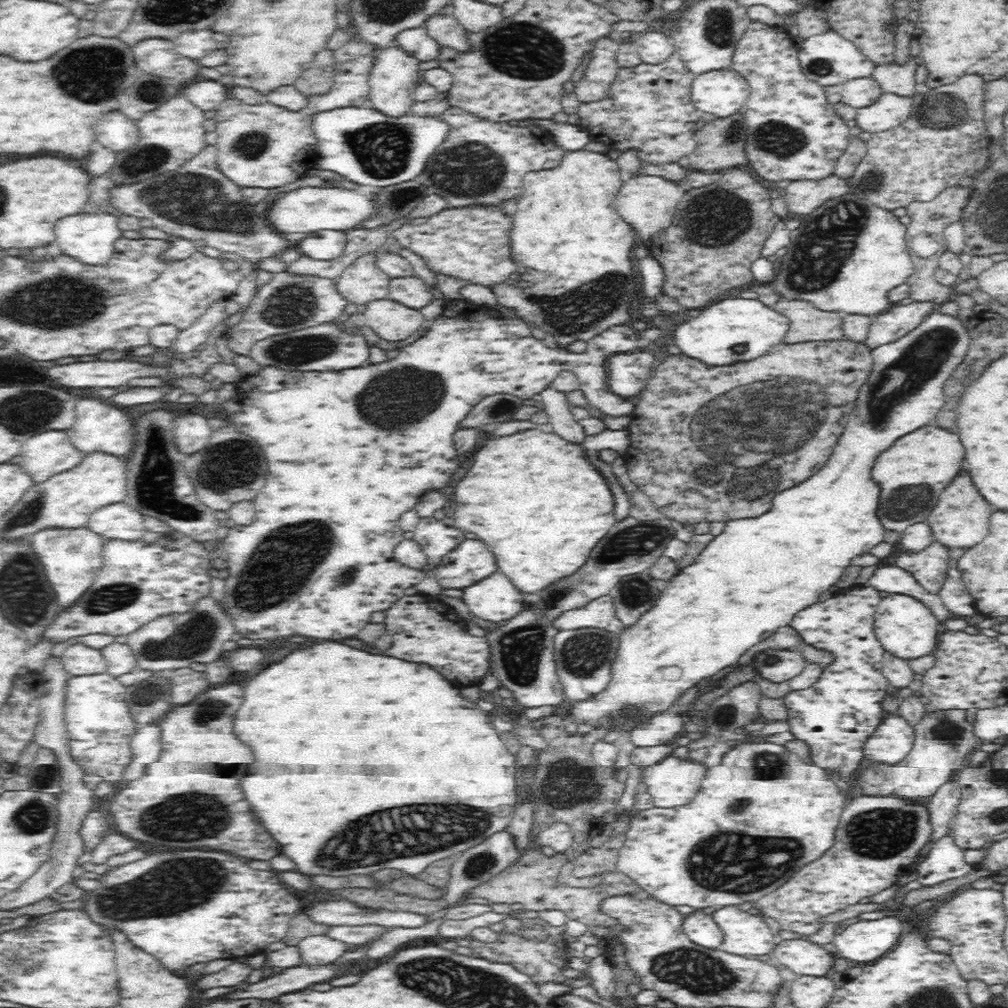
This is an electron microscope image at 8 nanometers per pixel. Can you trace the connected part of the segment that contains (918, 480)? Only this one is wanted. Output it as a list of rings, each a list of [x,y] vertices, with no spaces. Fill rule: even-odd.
[[[924,426],[912,434],[902,436],[878,456],[872,467],[872,478],[881,488],[878,519],[888,532],[904,532],[909,525],[925,522],[929,512],[940,500],[940,493],[952,484],[958,472],[964,468],[964,446],[960,438],[952,432],[946,432],[936,426]],[[948,462],[954,466],[954,472],[948,474]]]

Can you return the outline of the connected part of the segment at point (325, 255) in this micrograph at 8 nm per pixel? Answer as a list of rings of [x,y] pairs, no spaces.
[[[323,230],[303,239],[295,239],[302,254],[316,260],[334,260],[344,250],[347,242],[346,232]]]

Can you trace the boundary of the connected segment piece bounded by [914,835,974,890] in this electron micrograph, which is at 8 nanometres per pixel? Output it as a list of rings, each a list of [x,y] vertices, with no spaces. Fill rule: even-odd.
[[[950,835],[936,841],[932,848],[923,854],[924,862],[916,865],[918,883],[924,887],[938,886],[946,880],[961,878],[968,874],[974,866],[964,860],[964,850],[954,844]]]

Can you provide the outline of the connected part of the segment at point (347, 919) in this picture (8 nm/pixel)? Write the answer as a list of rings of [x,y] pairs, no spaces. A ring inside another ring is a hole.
[[[317,901],[302,909],[318,924],[328,926],[366,926],[378,925],[390,928],[422,928],[428,920],[427,915],[394,910],[374,910],[352,902]]]

